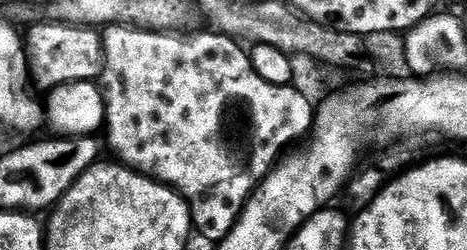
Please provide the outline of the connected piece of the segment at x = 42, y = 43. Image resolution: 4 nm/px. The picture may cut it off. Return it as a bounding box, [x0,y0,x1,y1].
[26,24,104,90]

